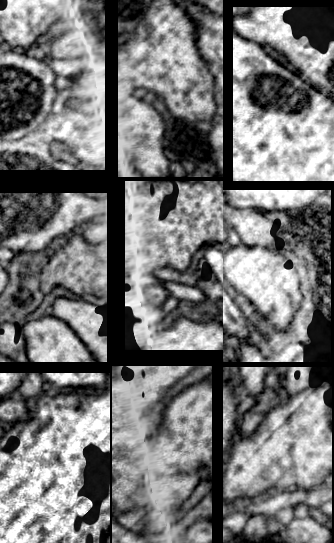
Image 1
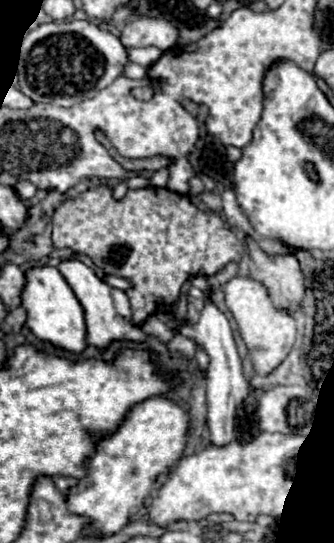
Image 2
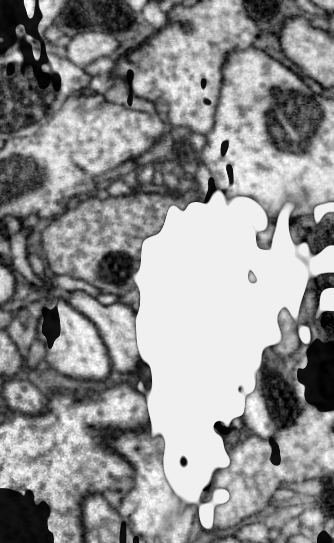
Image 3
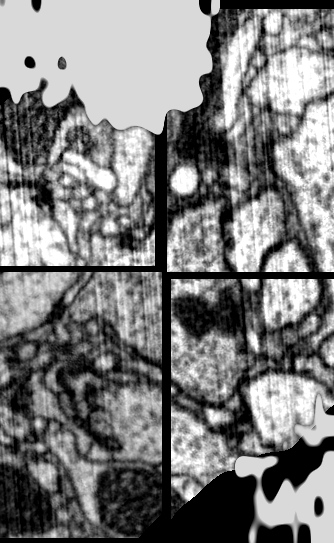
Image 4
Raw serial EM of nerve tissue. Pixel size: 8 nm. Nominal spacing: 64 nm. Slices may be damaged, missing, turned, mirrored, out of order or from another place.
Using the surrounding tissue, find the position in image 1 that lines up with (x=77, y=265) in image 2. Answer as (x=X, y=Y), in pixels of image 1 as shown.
(x=76, y=309)

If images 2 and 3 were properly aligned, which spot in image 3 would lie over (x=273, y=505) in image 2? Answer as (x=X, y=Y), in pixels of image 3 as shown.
(x=327, y=472)

